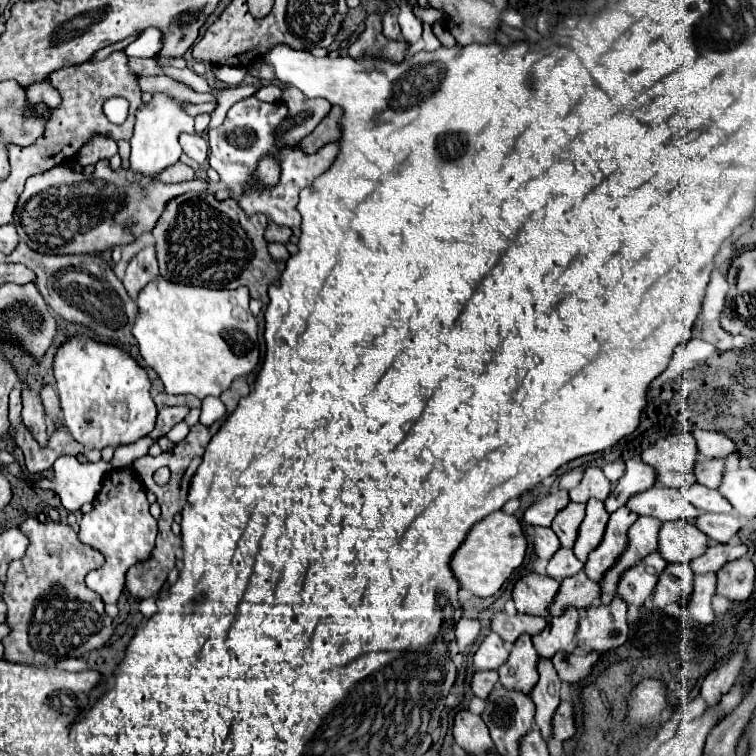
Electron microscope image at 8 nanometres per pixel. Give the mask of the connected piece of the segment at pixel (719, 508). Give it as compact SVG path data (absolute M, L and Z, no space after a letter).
M694 483L690 489L686 489L684 495L694 507L706 513L732 513L730 501L726 501L716 489L708 489L700 483Z

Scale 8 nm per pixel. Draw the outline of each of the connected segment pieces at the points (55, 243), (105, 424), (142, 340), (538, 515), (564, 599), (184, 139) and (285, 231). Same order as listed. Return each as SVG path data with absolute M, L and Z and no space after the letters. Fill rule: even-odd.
M100 161L90 175L82 175L74 171L72 163L62 163L56 165L54 169L46 173L38 173L26 181L24 193L18 199L16 213L14 213L14 227L20 235L20 239L34 251L44 253L44 255L78 255L78 253L102 253L106 249L112 249L114 245L126 245L136 241L142 233L152 231L154 223L158 221L160 213L164 211L166 203L186 191L196 191L202 193L206 191L208 185L204 181L188 181L188 183L178 183L178 185L166 185L166 183L154 183L148 189L138 189L130 183L126 183L122 171L112 171L108 161ZM128 223L134 223L134 231L126 233L124 227Z
M82 335L70 337L54 357L54 375L56 375L64 425L84 449L104 449L104 447L116 449L120 445L132 445L154 429L158 409L150 399L148 373L120 347L96 343Z
M162 277L150 281L138 295L140 315L134 323L134 337L140 347L140 355L146 365L152 367L164 383L166 393L172 395L196 395L204 399L208 395L220 397L234 379L246 377L260 361L258 349L258 323L250 313L250 293L246 287L238 289L206 289L206 287L188 287L174 285Z
M558 489L558 491L552 491L548 493L544 499L536 501L534 505L530 505L524 513L524 521L528 525L542 525L542 527L550 527L554 515L564 509L568 505L568 491L564 489Z
M576 573L574 577L566 577L560 583L558 597L550 603L550 617L560 615L568 605L578 609L590 607L600 597L600 587L596 581L590 581L584 573Z
M182 133L180 135L180 145L182 145L182 151L194 159L196 163L204 163L206 161L206 155L208 155L208 141L202 137L202 135L188 135L188 133Z
M270 223L268 229L266 229L266 239L270 243L282 243L282 245L286 245L290 241L290 237L292 237L292 231L288 227L278 227L278 225Z

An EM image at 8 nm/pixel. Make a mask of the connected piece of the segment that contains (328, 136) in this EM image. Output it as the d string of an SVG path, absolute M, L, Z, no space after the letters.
M334 105L330 115L326 117L326 121L322 121L308 137L304 137L302 143L302 149L306 153L314 153L318 151L320 147L324 147L326 143L332 143L336 139L340 139L342 131L340 131L340 119L342 119L342 107Z

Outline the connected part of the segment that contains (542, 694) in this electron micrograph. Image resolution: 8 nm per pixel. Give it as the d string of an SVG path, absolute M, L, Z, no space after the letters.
M540 657L538 659L538 685L534 685L534 689L530 691L530 699L536 705L536 725L542 733L544 739L550 737L552 733L552 725L550 719L560 703L560 677L552 665L550 659Z

